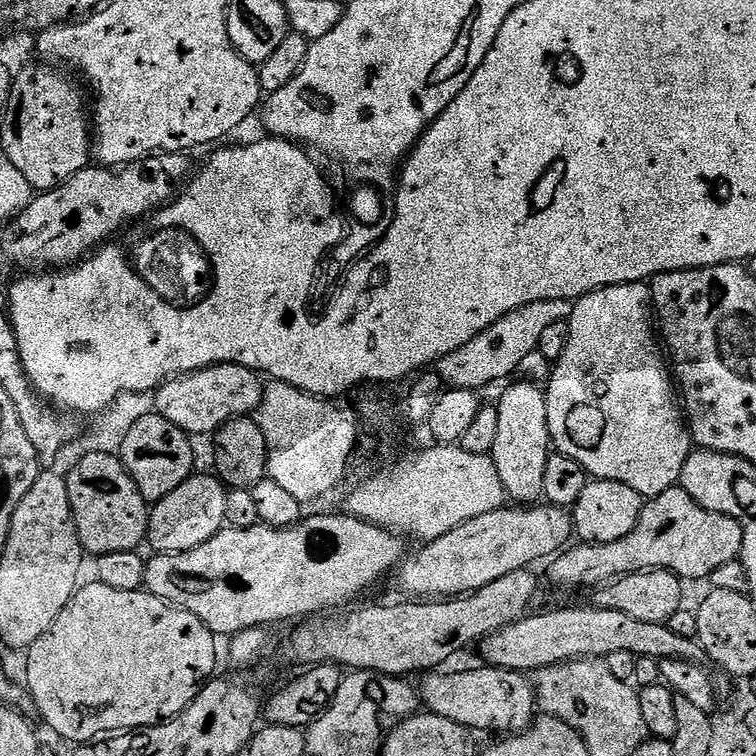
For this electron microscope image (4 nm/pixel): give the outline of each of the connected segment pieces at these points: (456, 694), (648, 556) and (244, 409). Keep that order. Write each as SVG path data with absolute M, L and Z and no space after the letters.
M491 666L479 667L480 668L472 668L469 670L469 672L444 672L448 670L436 670L433 671L431 674L425 675L423 677L424 688L422 684L423 707L427 709L427 711L438 714L442 718L450 718L450 722L458 722L461 726L469 730L475 730L475 728L477 728L477 730L480 732L500 732L496 734L515 734L517 732L524 731L524 729L532 723L534 717L537 715L538 712L538 705L536 702L536 690L533 681L529 679L529 677L523 672L511 672L510 670L506 670L505 668L493 668Z
M677 486L645 503L638 526L634 526L626 538L618 538L618 542L609 544L577 543L577 548L569 547L551 561L548 576L560 588L591 590L607 586L632 572L653 572L655 568L673 572L684 582L707 581L718 566L726 566L726 562L739 557L743 537L744 524L741 521L698 506L684 488Z
M216 364L212 368L204 368L201 372L188 372L184 376L174 376L160 385L154 393L156 399L155 415L166 418L166 422L174 422L193 438L207 434L215 434L228 420L235 420L238 416L255 413L260 407L260 400L264 396L264 384L261 377L249 370L246 366L237 364Z

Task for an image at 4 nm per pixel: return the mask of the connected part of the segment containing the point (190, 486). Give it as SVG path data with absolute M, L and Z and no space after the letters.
M193 474L189 480L182 482L182 486L178 486L178 490L170 490L170 494L166 494L166 498L157 500L151 505L148 513L147 547L152 547L151 551L156 554L185 552L186 550L194 550L194 546L202 546L202 542L210 542L210 538L217 536L220 529L225 527L226 494L228 491L224 481L215 474L209 474L209 476Z

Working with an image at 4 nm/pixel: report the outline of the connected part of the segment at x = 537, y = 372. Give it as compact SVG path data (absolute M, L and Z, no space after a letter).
M547 300L546 302L530 302L494 322L486 330L478 334L466 346L454 350L446 358L438 361L440 379L448 388L470 388L484 390L487 384L495 380L507 381L512 371L520 364L520 372L525 381L543 385L552 375L553 365L538 349L538 338L542 338L549 326L554 322L567 322L572 317L573 301L570 300Z

